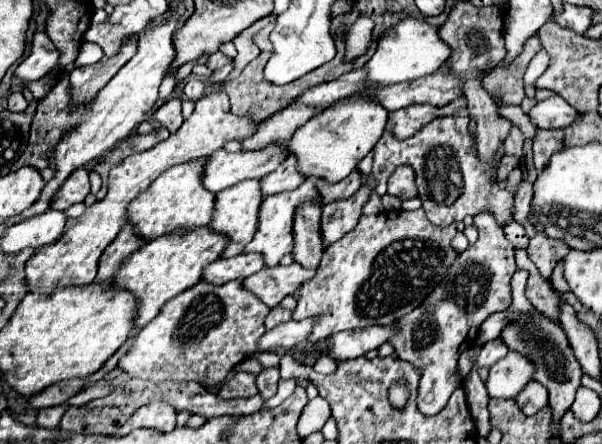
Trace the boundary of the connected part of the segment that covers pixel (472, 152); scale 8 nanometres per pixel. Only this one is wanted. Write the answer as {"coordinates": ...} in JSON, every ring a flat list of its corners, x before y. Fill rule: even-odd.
{"coordinates":[[462,107,458,113,450,117,438,117,416,131,412,137,398,141,392,133,384,133,380,143,374,147,374,163,372,163,372,181,374,191,384,195,384,187,392,171,400,165,408,165,416,173,418,197,422,199,422,207,436,227,446,227,454,221,462,221,466,215,474,217,480,211,492,211,498,215,498,223,504,227,508,217,502,217,500,211,500,187,496,183,496,171,504,149,500,147,490,161,480,161,476,151,476,141,468,131,470,113],[502,219,502,221,500,221]]}

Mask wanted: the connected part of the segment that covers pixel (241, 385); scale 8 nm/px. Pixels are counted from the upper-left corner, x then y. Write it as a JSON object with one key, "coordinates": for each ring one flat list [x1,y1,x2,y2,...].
{"coordinates":[[238,371,230,381,226,381,218,389,220,399,238,399,238,397,252,397,252,395,258,395,256,377,244,371]]}

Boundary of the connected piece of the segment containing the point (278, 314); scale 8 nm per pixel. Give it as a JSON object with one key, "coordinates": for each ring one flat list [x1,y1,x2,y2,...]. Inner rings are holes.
{"coordinates":[[274,307,274,309,270,309,270,313,268,313,268,317,266,317,266,321,264,321,264,327,266,329,272,329,272,327,276,327,276,325,280,325,280,323,284,323,284,321,290,321,290,311,288,309,284,309,284,307]]}

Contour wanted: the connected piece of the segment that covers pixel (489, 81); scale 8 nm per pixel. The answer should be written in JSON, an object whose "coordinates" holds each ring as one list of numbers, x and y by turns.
{"coordinates":[[535,34,525,43,522,52,508,67,496,67,492,73,486,75,484,79,484,89,500,101,520,105,524,95,524,81,522,75,534,55,541,49,541,43]]}

